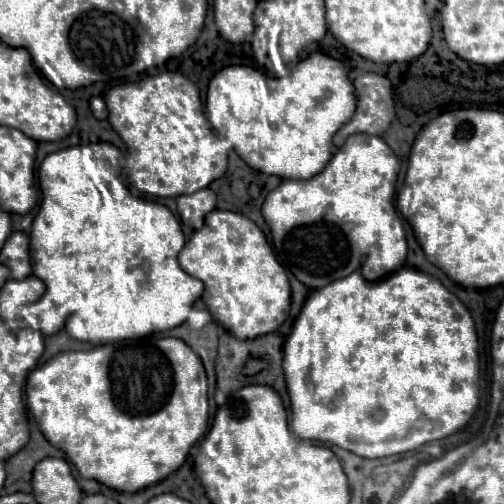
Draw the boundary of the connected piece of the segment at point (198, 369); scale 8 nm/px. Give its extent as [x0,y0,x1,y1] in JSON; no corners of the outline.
[26,337,208,493]

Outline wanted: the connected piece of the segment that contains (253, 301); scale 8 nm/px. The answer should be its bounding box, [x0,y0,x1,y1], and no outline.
[178,209,290,339]

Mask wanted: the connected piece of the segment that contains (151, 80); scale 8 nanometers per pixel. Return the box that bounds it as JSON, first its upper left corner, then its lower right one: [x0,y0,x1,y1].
[106,71,228,197]

